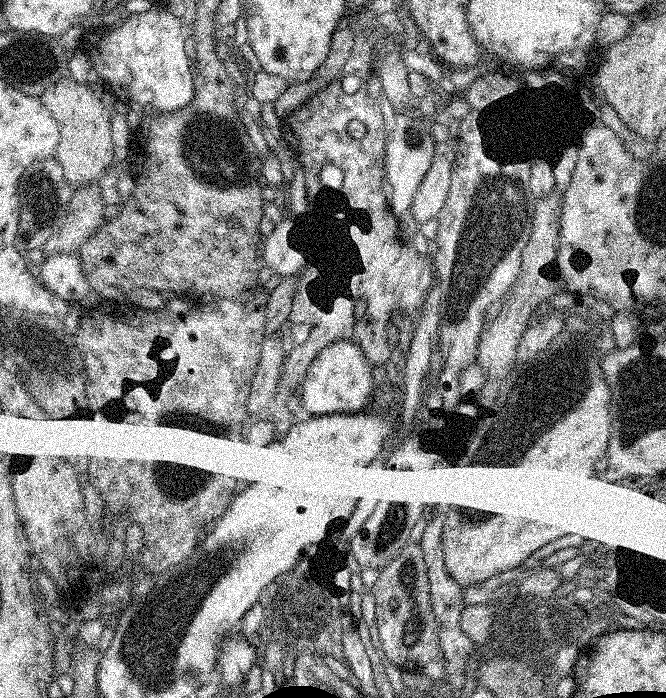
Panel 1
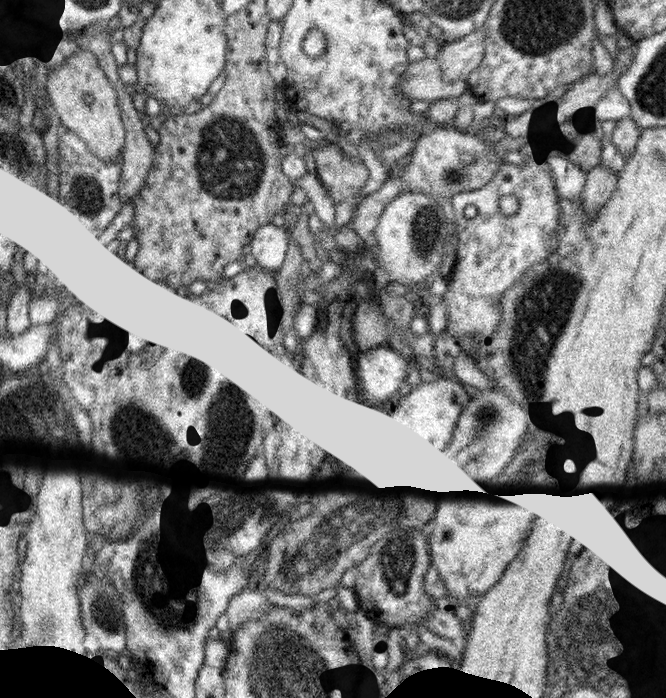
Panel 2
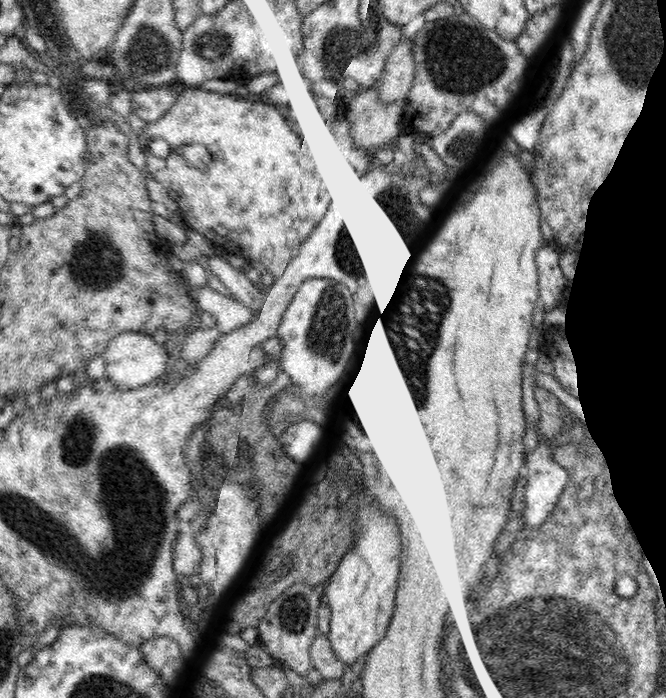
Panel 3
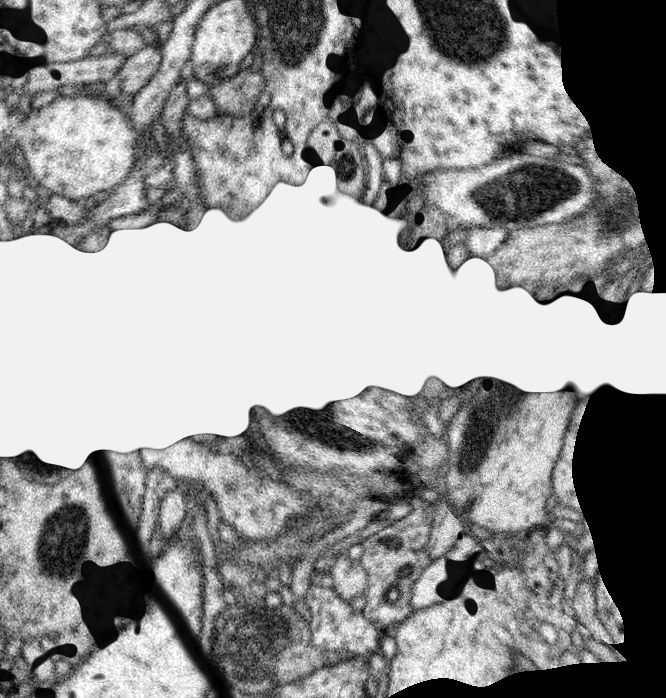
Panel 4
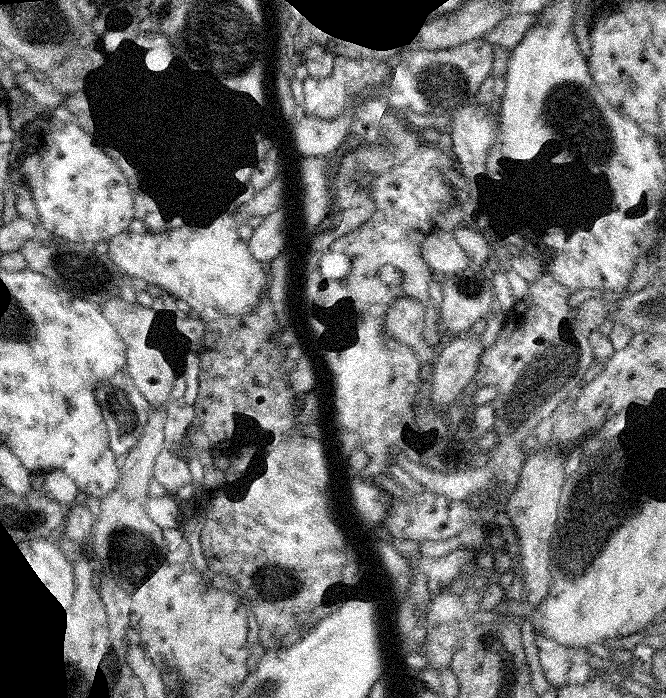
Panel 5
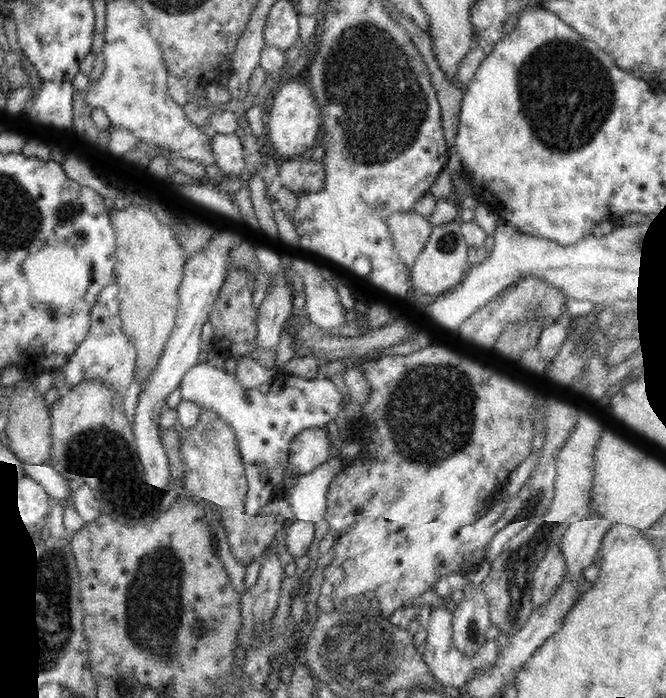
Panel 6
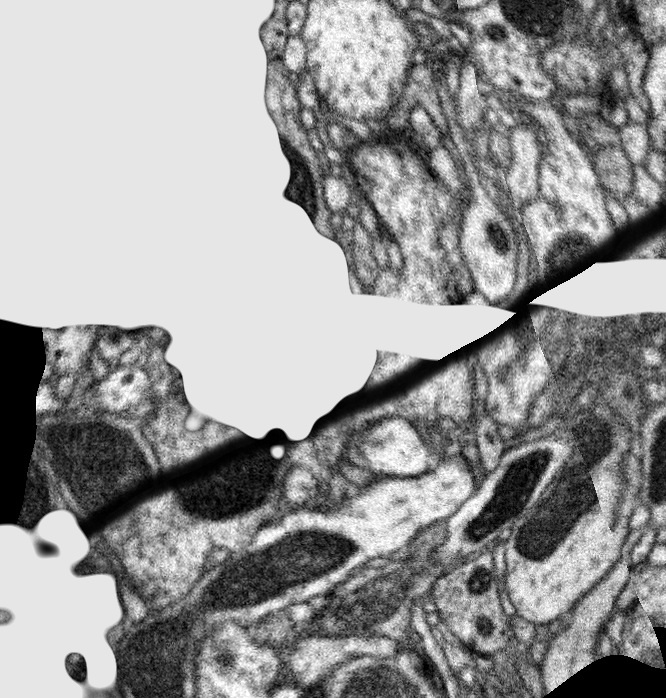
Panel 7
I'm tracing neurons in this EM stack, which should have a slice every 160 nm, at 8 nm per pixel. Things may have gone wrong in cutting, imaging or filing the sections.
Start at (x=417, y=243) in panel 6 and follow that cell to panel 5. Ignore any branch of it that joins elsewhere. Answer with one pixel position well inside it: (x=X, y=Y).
(x=444, y=255)

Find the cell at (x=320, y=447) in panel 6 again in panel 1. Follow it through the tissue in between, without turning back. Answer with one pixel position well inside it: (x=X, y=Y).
(x=333, y=380)

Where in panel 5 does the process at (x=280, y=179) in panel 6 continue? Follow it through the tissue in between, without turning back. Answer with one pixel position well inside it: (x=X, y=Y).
(x=354, y=209)

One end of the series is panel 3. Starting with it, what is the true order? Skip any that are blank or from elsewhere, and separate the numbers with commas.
3, 2, 7, 1, 5, 4, 6

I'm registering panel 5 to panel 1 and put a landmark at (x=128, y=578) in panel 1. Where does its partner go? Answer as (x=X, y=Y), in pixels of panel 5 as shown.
(x=228, y=656)

